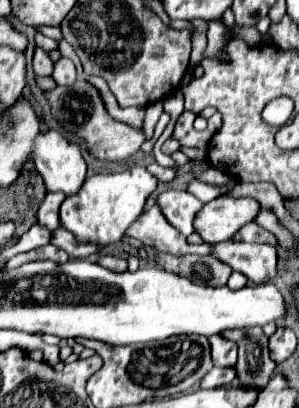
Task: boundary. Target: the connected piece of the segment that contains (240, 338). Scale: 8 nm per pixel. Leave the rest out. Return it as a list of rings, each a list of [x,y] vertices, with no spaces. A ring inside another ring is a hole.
[[[247,327],[247,329],[233,329],[221,333],[225,339],[237,343],[239,347],[239,361],[237,361],[237,375],[241,381],[255,381],[257,385],[269,383],[275,361],[269,357],[267,349],[267,337],[259,327]]]

